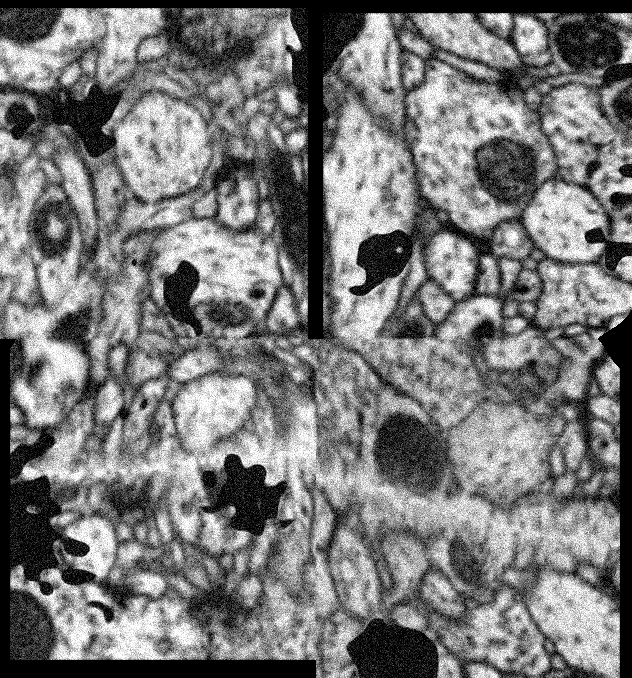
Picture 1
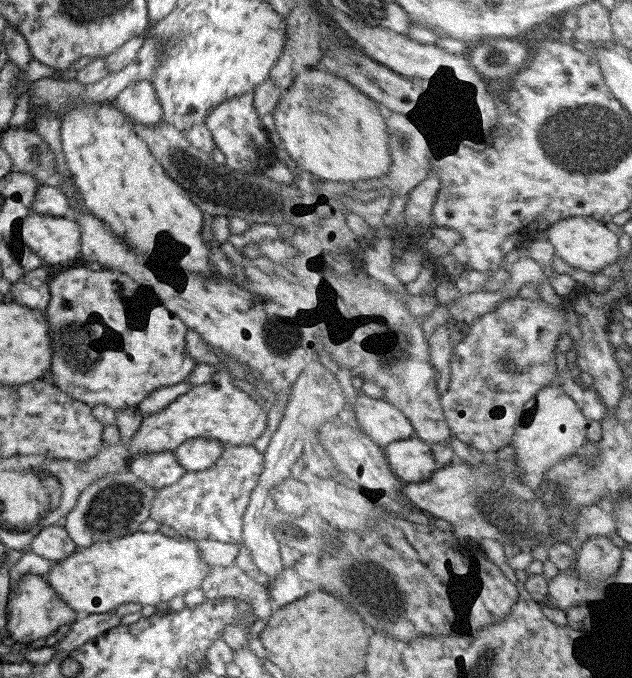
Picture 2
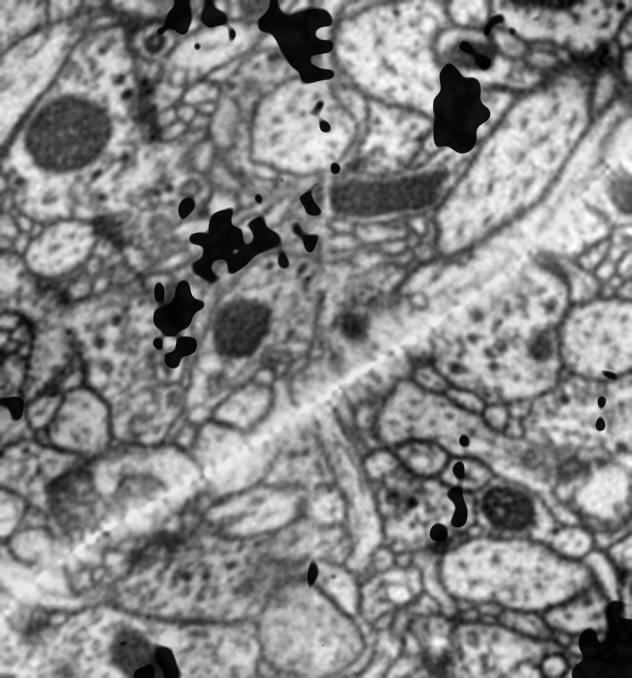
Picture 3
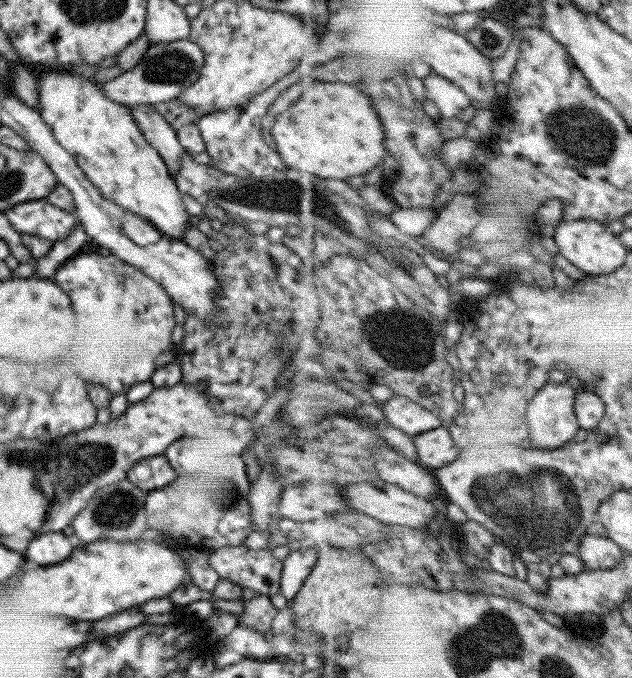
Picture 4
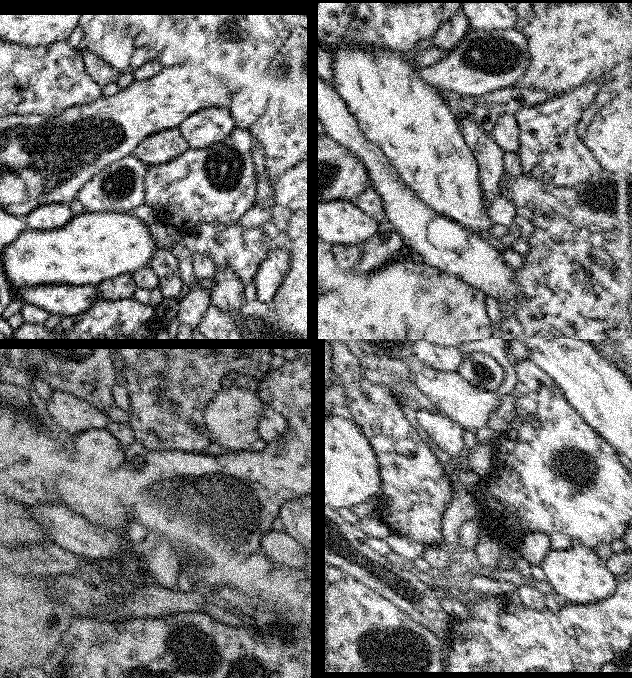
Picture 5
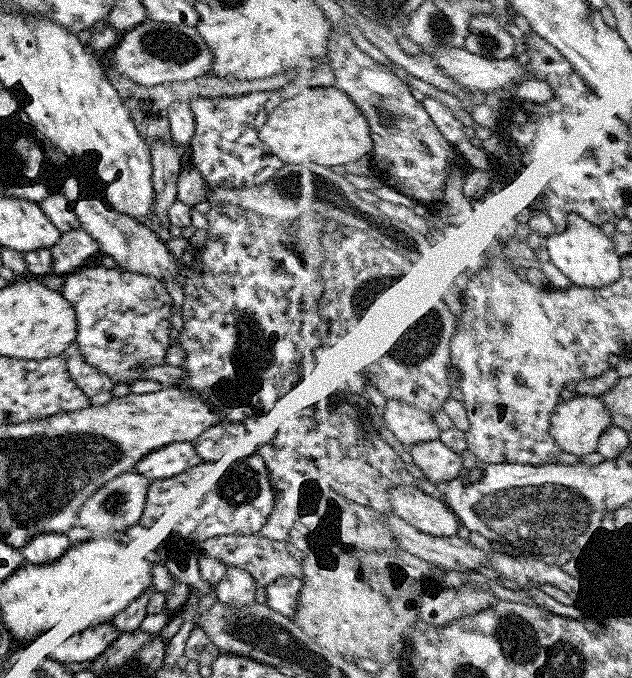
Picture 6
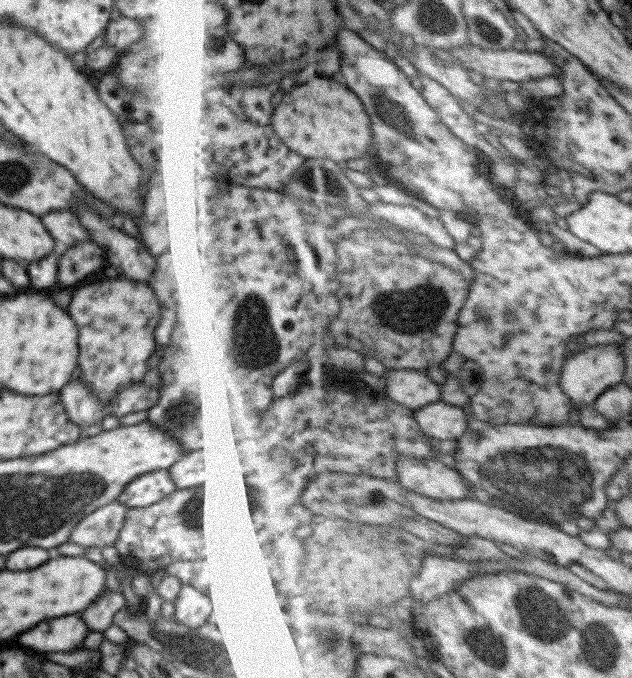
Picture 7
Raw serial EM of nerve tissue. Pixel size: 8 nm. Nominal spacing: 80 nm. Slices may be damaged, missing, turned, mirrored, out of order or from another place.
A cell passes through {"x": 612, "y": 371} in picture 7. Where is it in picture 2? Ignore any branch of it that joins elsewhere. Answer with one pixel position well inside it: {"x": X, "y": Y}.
{"x": 551, "y": 430}

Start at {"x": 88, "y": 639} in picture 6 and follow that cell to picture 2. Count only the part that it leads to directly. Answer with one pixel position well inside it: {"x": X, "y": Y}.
{"x": 35, "y": 611}

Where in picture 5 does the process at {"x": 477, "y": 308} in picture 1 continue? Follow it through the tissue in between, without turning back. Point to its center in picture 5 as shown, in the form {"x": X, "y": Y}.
{"x": 333, "y": 174}

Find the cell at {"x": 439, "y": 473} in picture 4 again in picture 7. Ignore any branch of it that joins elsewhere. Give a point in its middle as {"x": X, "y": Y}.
{"x": 561, "y": 471}

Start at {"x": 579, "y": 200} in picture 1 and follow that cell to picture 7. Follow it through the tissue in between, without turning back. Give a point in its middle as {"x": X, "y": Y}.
{"x": 25, "y": 341}

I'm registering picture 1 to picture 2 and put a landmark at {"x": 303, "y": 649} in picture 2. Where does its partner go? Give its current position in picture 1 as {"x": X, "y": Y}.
{"x": 513, "y": 453}

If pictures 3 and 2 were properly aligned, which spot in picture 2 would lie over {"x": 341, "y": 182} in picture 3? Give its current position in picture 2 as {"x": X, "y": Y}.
{"x": 291, "y": 183}

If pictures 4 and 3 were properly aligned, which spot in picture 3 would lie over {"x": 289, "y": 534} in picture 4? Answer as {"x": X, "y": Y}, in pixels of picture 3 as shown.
{"x": 345, "y": 548}

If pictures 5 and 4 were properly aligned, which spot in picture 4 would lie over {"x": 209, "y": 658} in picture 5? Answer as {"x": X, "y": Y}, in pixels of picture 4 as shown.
{"x": 520, "y": 646}

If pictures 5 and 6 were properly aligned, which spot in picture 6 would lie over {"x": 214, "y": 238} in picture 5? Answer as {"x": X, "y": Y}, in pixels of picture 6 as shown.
{"x": 226, "y": 552}

